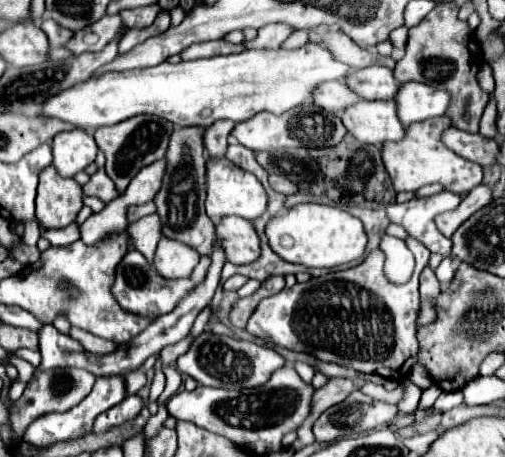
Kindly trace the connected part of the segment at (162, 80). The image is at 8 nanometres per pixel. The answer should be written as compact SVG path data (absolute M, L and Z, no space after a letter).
M305 44L297 50L245 50L241 54L231 56L215 56L215 58L203 58L203 60L191 60L191 62L163 62L153 68L141 68L141 70L123 70L123 72L105 72L99 76L91 76L89 80L75 84L63 92L57 92L55 96L47 98L39 110L39 116L57 118L63 122L69 122L81 130L95 130L99 126L109 126L123 122L137 114L155 114L159 118L165 118L173 122L175 126L201 126L209 128L215 120L227 118L233 122L243 122L257 112L273 112L283 114L297 104L309 102L311 92L315 90L315 84L327 82L327 80L345 80L347 72L351 68L347 64L337 62L327 48L321 44Z

